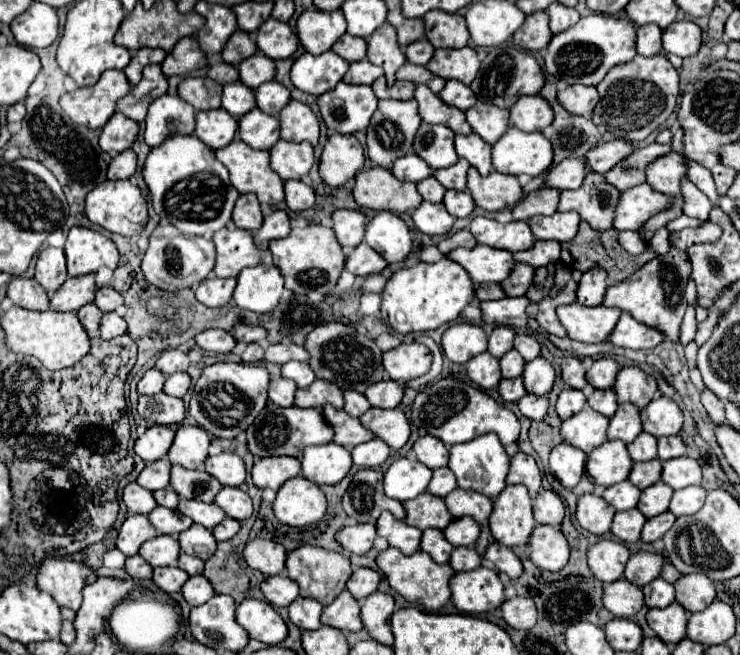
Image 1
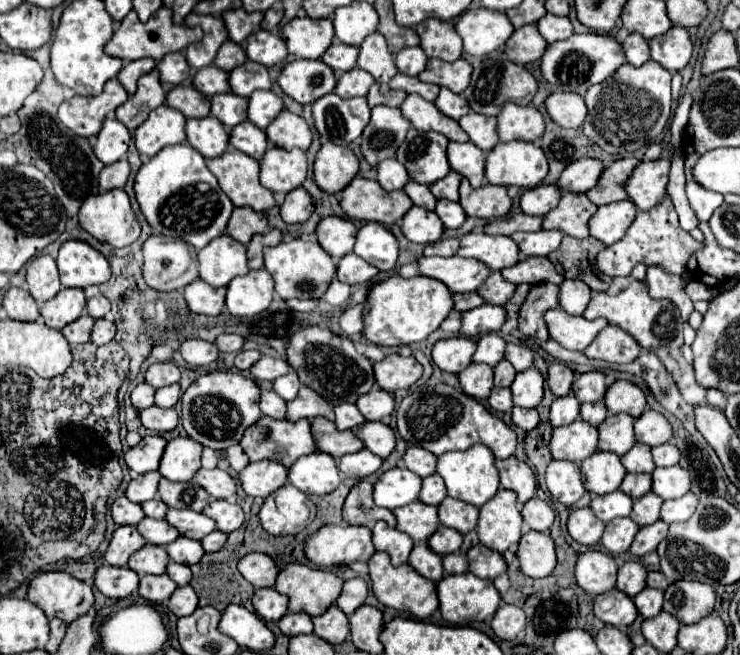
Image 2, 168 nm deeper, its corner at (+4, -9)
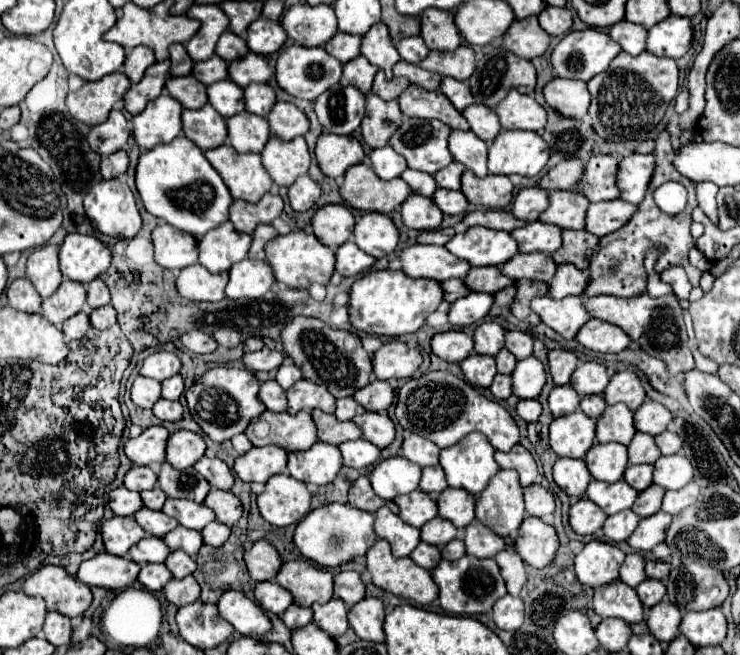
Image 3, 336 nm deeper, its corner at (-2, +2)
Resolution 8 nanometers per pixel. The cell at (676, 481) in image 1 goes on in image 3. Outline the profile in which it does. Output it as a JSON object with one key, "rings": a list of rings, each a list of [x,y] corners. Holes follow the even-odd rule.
{"rings":[[[662,456],[654,464],[654,484],[662,486],[664,490],[680,490],[692,480],[692,472],[694,468],[686,456]]]}

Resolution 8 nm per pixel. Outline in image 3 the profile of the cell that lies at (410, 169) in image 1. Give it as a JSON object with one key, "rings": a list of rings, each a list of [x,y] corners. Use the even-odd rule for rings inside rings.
{"rings":[[[390,146],[372,150],[368,160],[370,160],[370,166],[376,172],[376,176],[382,180],[398,178],[400,172],[406,170],[406,160],[402,160],[402,156],[398,156],[398,152],[394,152]]]}

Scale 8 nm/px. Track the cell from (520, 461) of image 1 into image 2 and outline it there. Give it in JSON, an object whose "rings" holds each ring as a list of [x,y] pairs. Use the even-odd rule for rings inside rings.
{"rings":[[[508,457],[508,459],[500,459],[496,461],[498,473],[500,473],[500,481],[504,489],[510,489],[518,495],[518,503],[524,505],[526,501],[530,501],[536,493],[536,475],[534,471],[520,459],[516,457]]]}

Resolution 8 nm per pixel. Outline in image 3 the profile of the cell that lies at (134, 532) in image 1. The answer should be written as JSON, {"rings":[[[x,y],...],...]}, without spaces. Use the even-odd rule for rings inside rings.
{"rings":[[[114,516],[112,520],[104,520],[100,532],[106,552],[114,556],[128,556],[128,550],[146,536],[146,532],[138,526],[138,522],[132,516],[130,518]]]}

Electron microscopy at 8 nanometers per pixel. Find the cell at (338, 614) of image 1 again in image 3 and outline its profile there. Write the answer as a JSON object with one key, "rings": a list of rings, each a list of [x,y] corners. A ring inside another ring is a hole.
{"rings":[[[332,598],[328,604],[314,604],[314,624],[328,632],[332,638],[344,634],[348,630],[348,608],[342,600]]]}

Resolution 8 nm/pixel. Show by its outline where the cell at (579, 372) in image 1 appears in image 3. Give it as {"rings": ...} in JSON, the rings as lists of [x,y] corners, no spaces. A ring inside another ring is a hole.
{"rings":[[[562,348],[548,350],[548,370],[556,386],[568,384],[576,366],[578,366],[578,358],[574,352],[562,350]]]}

